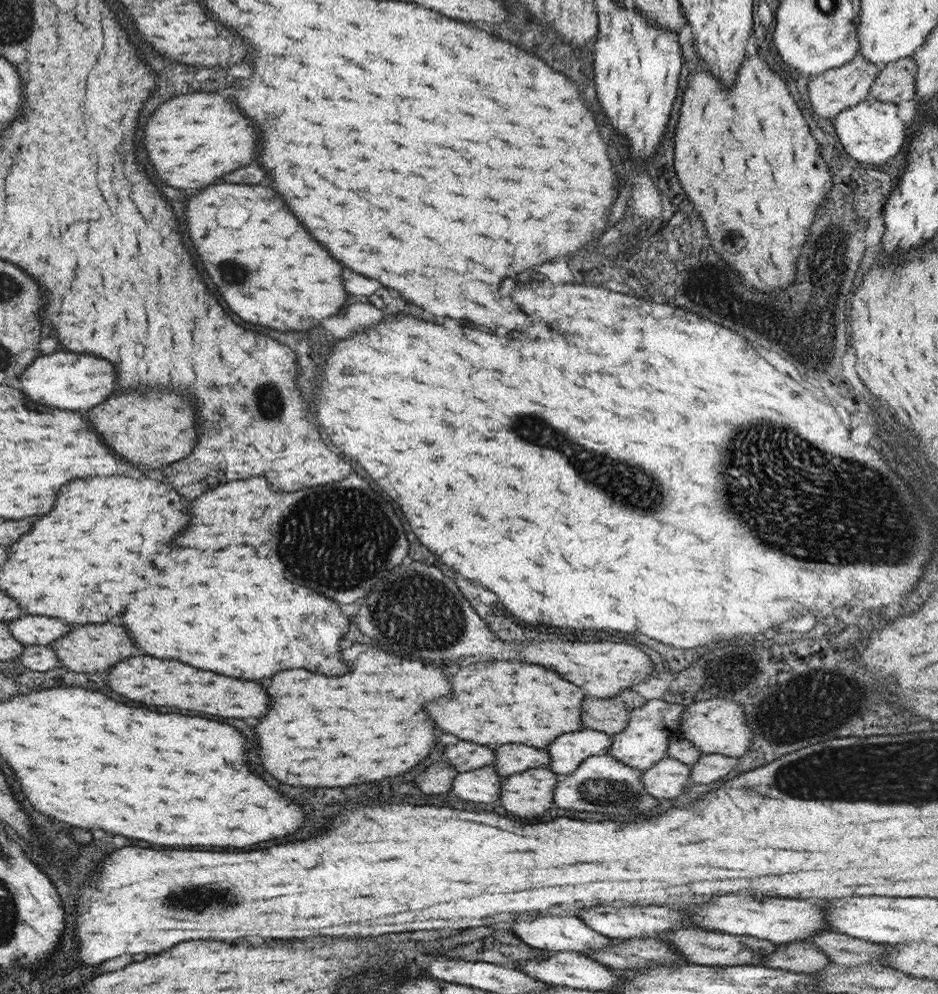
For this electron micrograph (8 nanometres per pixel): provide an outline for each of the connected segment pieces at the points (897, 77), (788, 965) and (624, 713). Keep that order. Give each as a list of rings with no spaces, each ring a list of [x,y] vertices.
[[[905,57],[879,68],[866,98],[897,104],[900,100],[915,98],[916,64]]]
[[[807,941],[776,944],[774,952],[766,954],[759,965],[799,973],[813,973],[829,962],[826,954]]]
[[[626,688],[611,698],[585,698],[581,702],[582,728],[604,732],[611,736],[626,727],[630,710],[639,708],[645,703],[645,698],[631,688]]]

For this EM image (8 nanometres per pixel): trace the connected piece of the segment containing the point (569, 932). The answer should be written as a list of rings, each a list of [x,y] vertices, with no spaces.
[[[540,914],[537,918],[519,918],[515,922],[509,922],[513,925],[513,933],[519,937],[521,942],[528,944],[531,948],[539,949],[542,951],[561,950],[573,951],[576,953],[586,952],[590,950],[597,950],[604,946],[612,944],[612,939],[592,931],[579,917],[577,916],[549,916]]]

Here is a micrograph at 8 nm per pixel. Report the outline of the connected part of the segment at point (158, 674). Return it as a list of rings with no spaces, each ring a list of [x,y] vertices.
[[[133,656],[133,658],[125,658],[125,660],[117,662],[107,674],[107,686],[113,692],[117,692],[129,700],[135,700],[135,702],[153,704],[153,706],[175,706],[175,708],[203,712],[203,714],[211,714],[211,716],[215,716],[219,710],[221,718],[259,718],[269,708],[267,692],[255,682],[237,680],[237,678],[215,674],[215,672],[201,672],[197,668],[185,666],[185,664],[175,662],[175,660],[157,660],[151,656]]]

